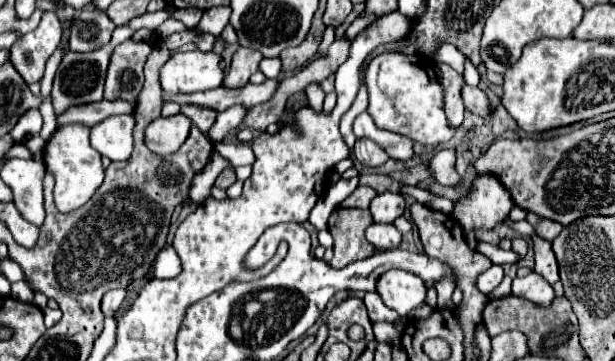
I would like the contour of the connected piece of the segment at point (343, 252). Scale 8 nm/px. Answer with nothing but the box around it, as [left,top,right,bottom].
[329,209,373,267]

